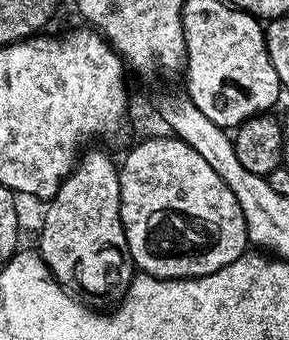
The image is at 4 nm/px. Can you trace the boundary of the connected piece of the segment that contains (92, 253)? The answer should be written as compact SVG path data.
M88 148L78 158L75 168L63 178L54 197L46 202L47 214L43 217L43 230L39 233L37 252L49 267L51 274L57 279L57 283L64 289L78 295L84 302L92 306L115 307L127 293L131 285L131 278L136 276L137 269L131 260L131 252L127 246L119 214L117 161L99 149L90 149Z

